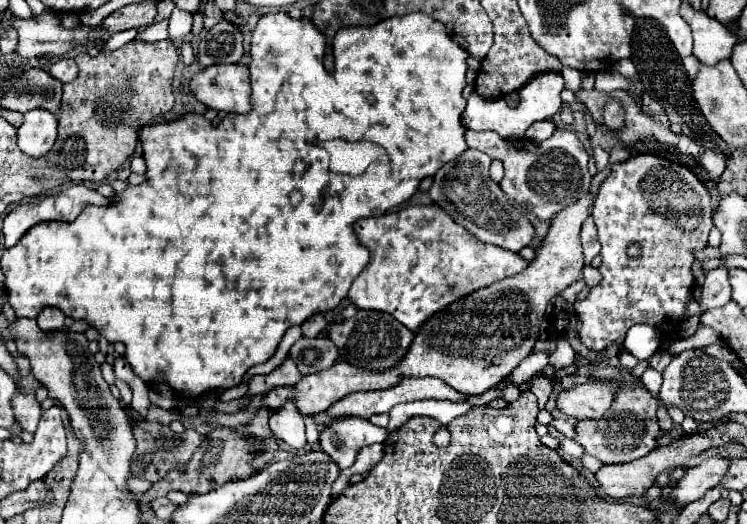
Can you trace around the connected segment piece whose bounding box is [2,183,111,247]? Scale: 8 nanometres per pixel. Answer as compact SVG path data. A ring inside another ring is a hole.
M83 183L71 185L69 189L65 189L65 191L61 191L61 193L47 195L47 197L41 197L41 199L29 201L29 203L23 203L23 205L15 207L15 209L3 219L2 233L5 247L17 245L17 243L23 239L23 235L25 235L33 225L37 225L37 223L41 223L41 221L75 221L85 207L89 207L89 205L101 205L101 207L105 207L105 205L109 205L109 203L111 203L111 199L99 195L97 191L85 187Z

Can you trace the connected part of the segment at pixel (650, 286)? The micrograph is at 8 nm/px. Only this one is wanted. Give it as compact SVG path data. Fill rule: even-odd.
M653 153L633 155L627 161L615 163L611 167L611 173L601 183L595 195L591 215L595 219L599 241L603 247L603 263L599 267L603 279L587 293L583 301L575 303L575 313L581 319L581 329L579 329L581 341L589 349L601 351L611 343L623 343L625 333L635 323L655 325L661 331L673 329L669 321L671 323L683 321L685 303L693 297L693 285L695 285L691 273L691 263L695 259L693 249L703 249L707 245L707 237L713 227L711 221L713 207L705 185L695 177L695 173L689 167L681 163L673 163ZM633 243L641 247L639 257L631 257L627 253L627 249Z

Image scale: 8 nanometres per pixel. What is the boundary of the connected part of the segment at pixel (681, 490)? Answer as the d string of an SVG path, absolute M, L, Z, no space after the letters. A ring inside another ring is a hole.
M723 455L705 457L703 463L687 469L687 475L679 479L679 483L673 489L673 501L677 501L677 505L681 507L697 501L699 497L705 495L707 489L717 487L721 483L729 465L731 465L729 457Z

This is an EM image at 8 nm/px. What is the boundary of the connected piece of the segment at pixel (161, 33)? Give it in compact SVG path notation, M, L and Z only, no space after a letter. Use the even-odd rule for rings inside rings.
M167 21L153 23L153 25L149 25L149 27L139 29L137 39L139 39L139 41L145 41L145 43L155 43L155 41L167 39Z

